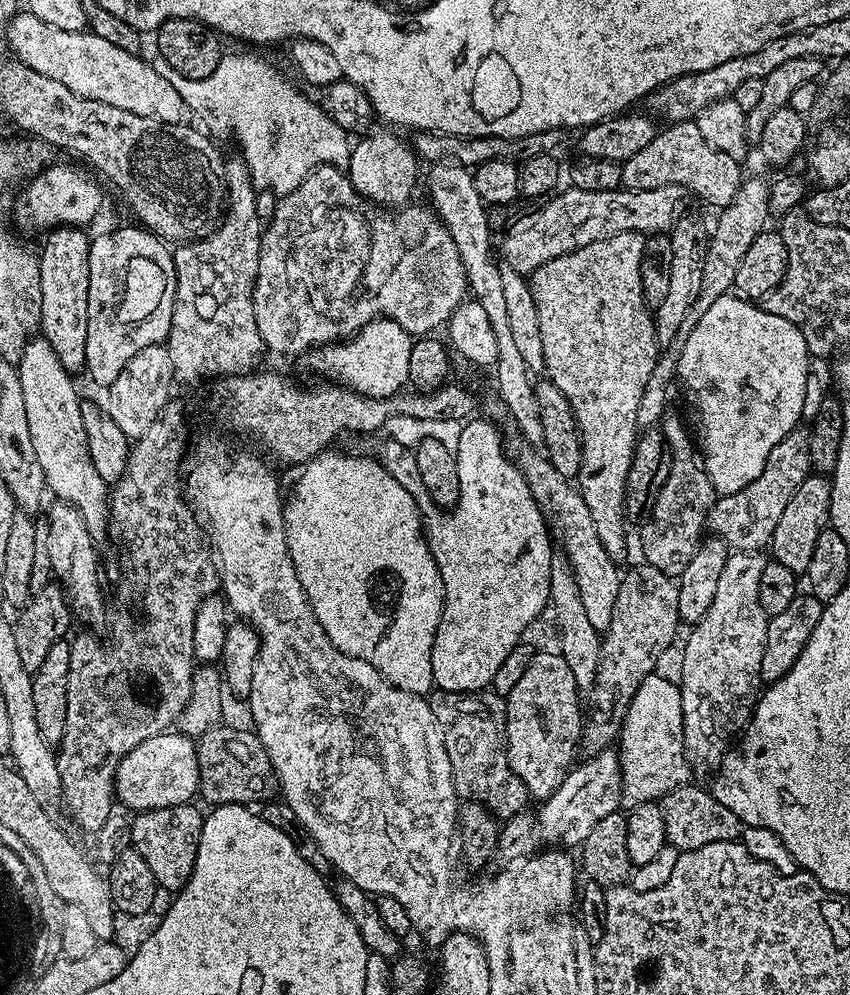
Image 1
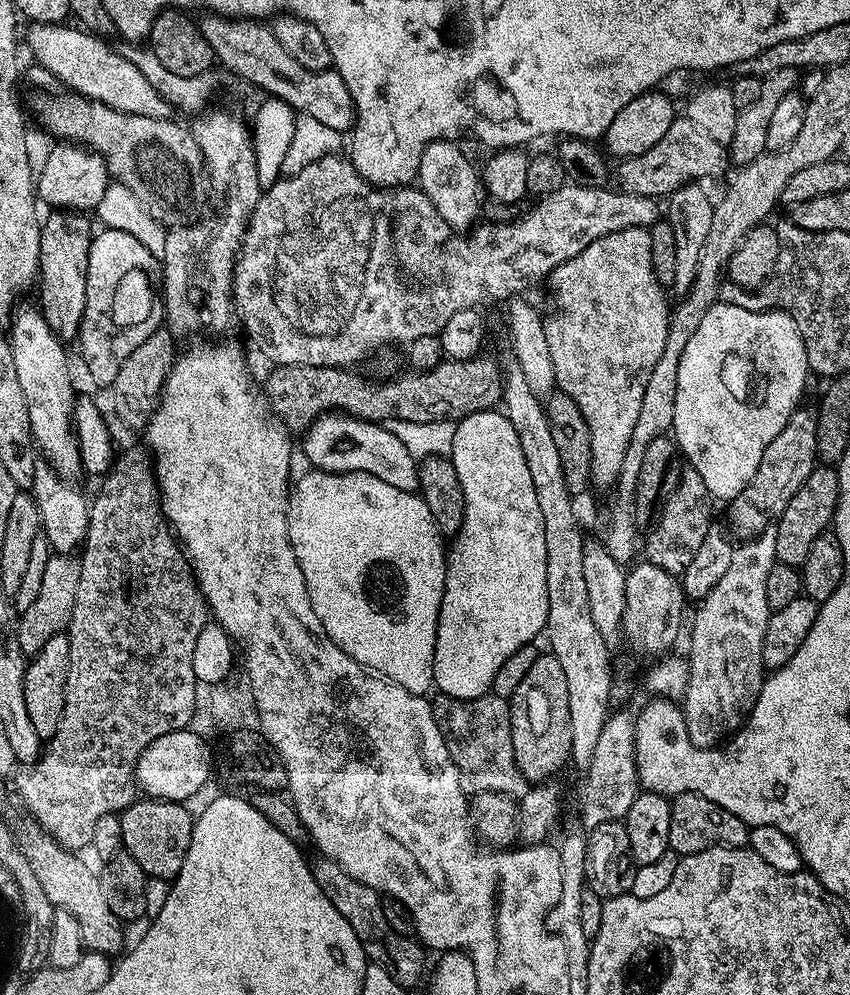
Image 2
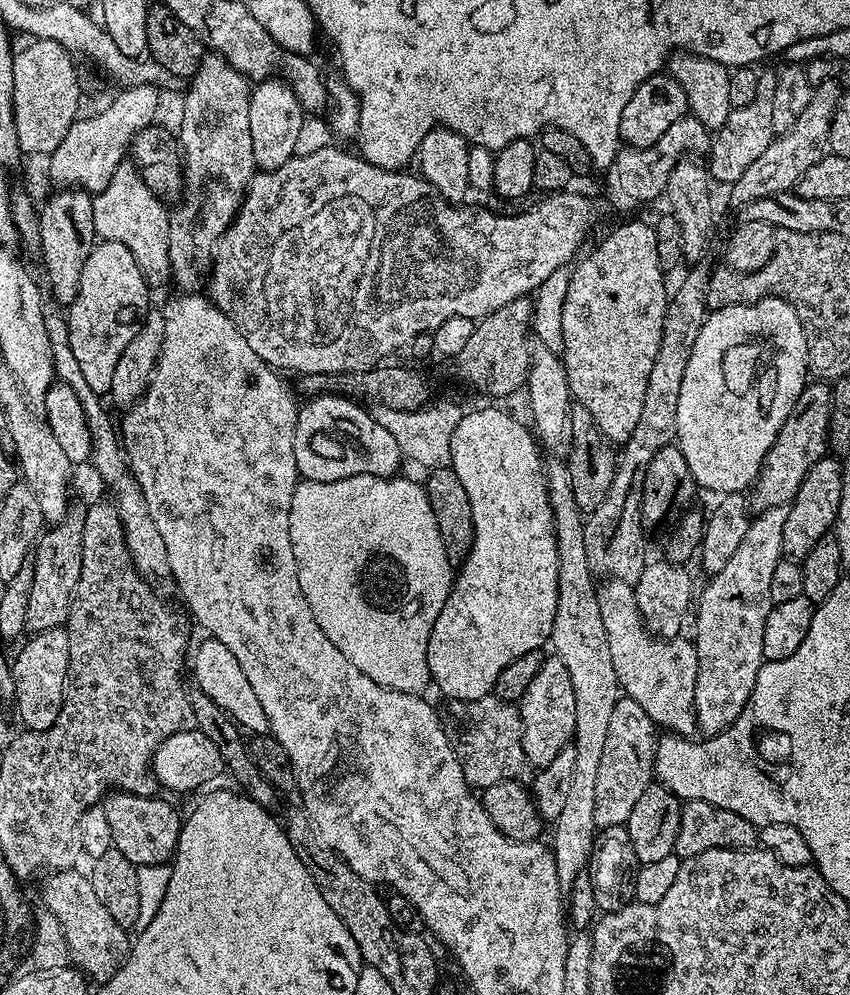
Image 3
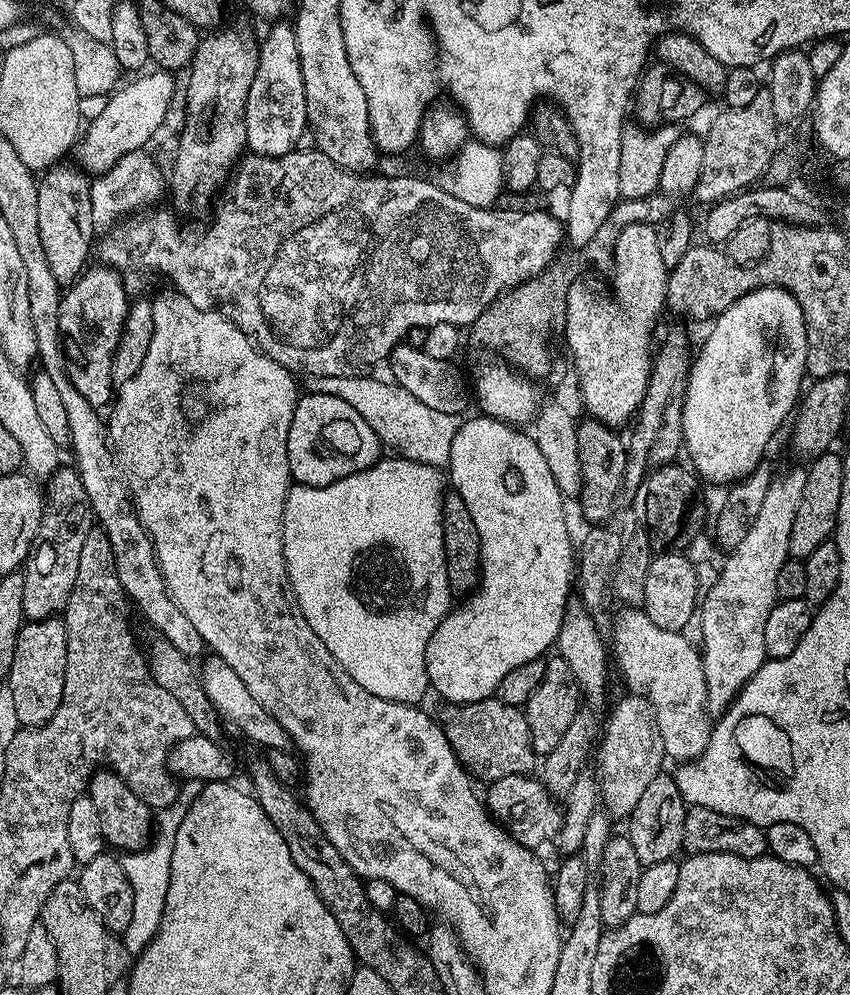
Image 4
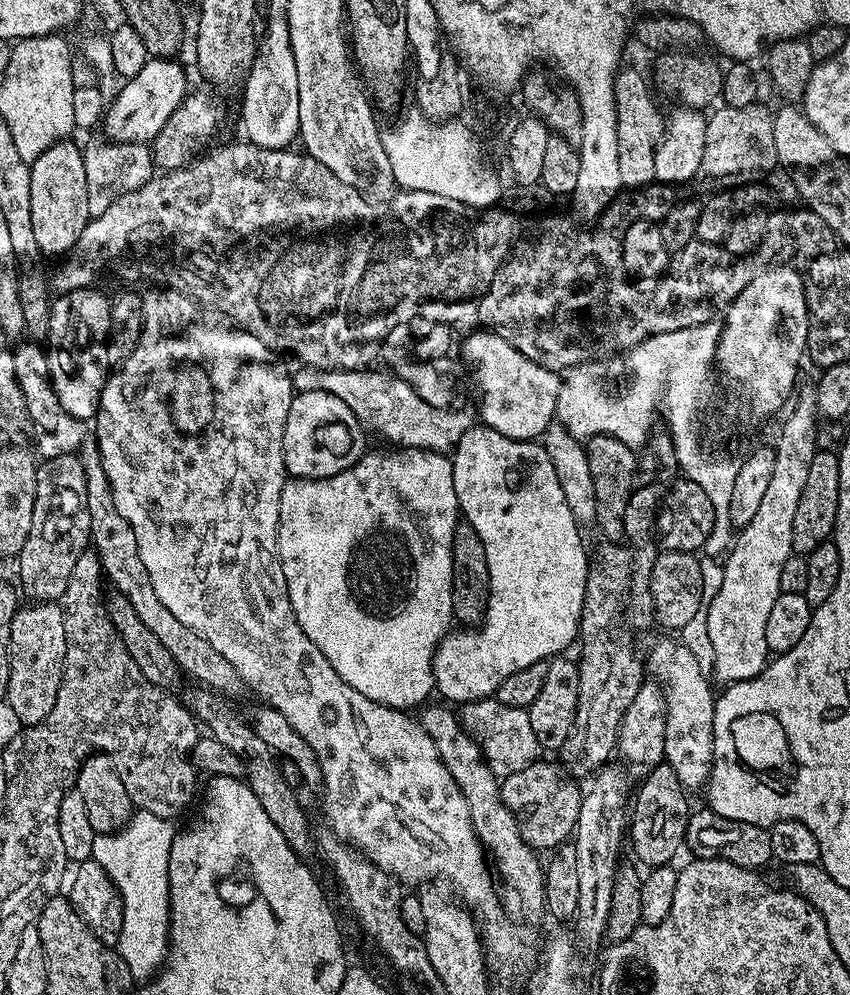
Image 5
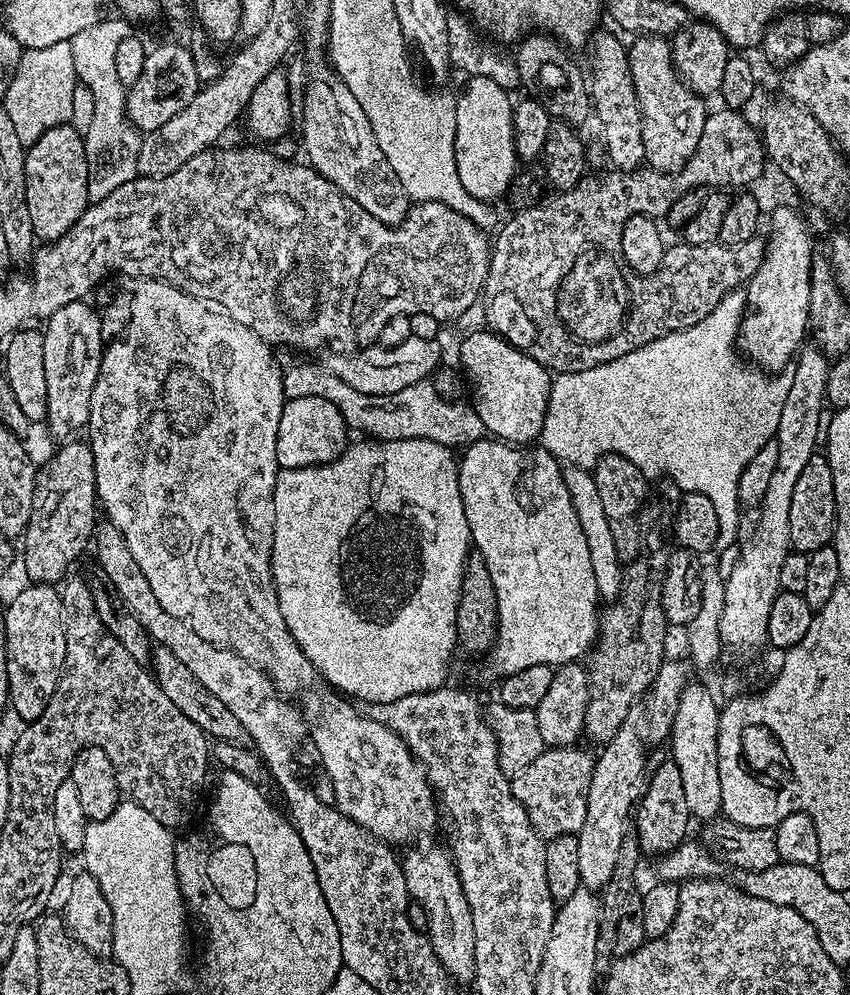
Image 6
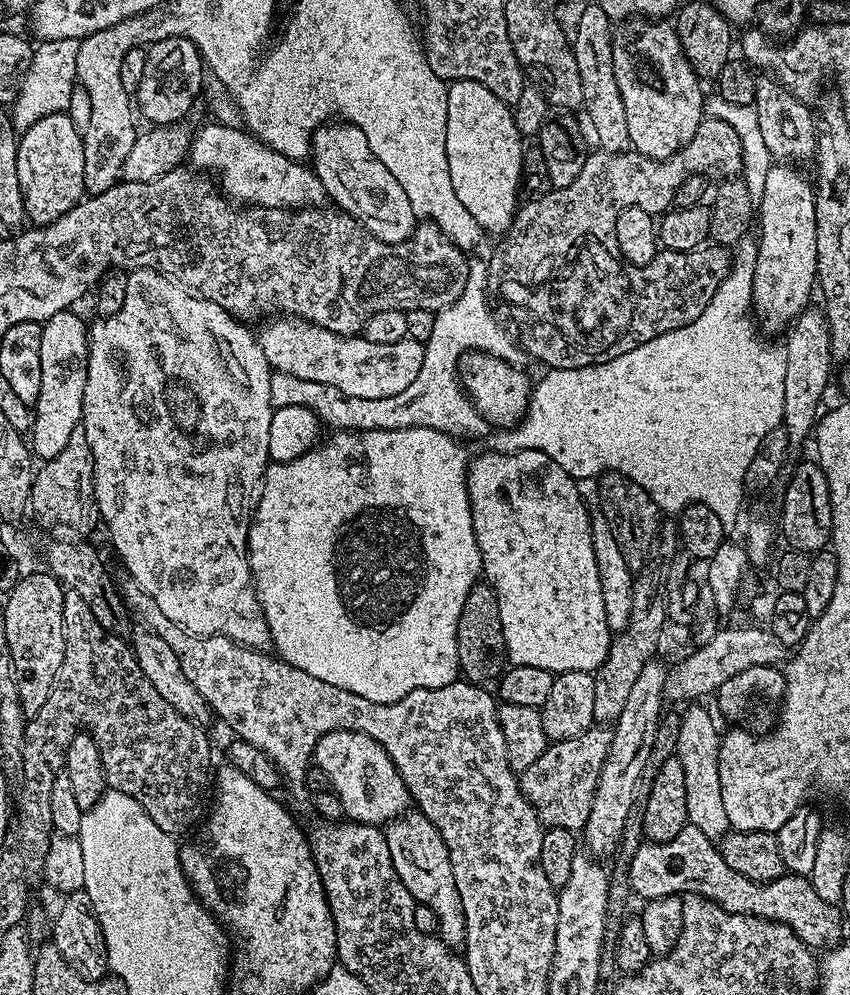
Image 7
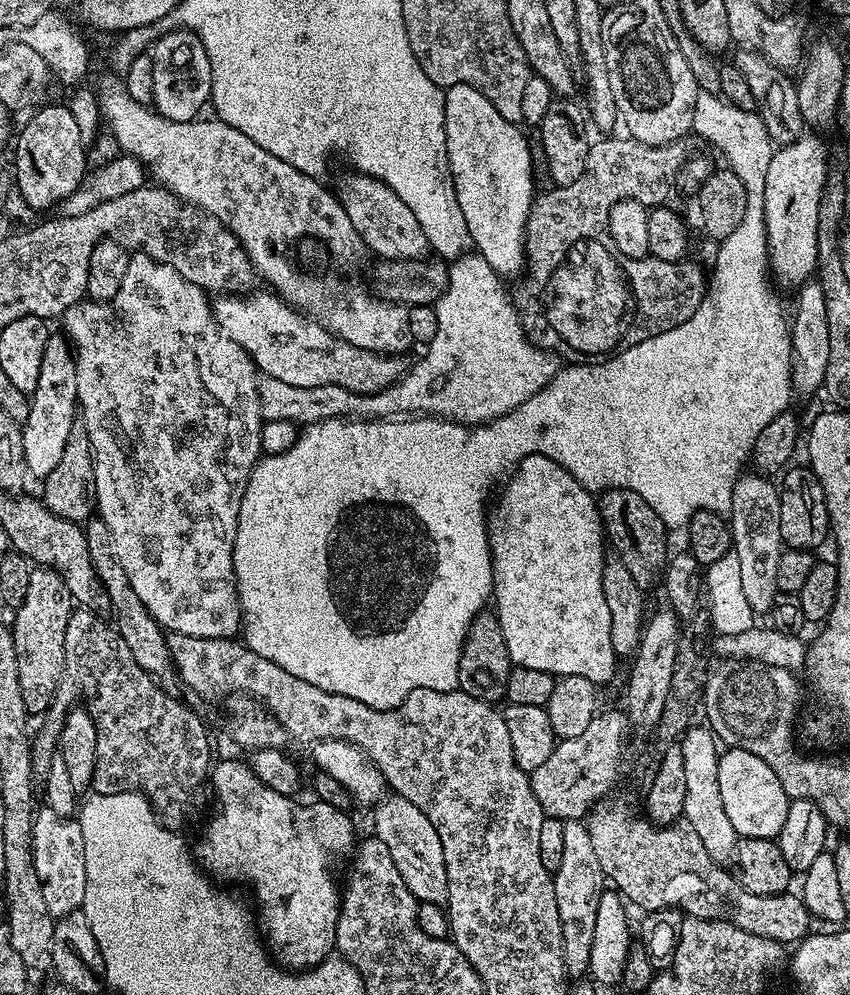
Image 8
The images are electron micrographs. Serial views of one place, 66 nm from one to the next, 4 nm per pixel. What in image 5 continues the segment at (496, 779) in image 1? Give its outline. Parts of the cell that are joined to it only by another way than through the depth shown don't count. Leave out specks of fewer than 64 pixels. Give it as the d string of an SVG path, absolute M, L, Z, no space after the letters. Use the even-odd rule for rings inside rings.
M495 698L487 700L471 700L459 711L460 725L476 739L482 750L484 760L490 770L498 778L518 774L518 770L526 770L526 766L536 763L542 749L534 734L534 726L530 726L530 714L527 708L502 706Z

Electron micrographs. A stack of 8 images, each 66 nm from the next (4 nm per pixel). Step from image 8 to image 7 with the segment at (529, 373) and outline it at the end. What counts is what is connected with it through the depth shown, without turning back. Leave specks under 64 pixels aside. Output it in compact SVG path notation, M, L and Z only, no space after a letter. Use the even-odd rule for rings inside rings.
M472 260L468 266L468 281L459 298L448 308L436 313L434 334L424 344L424 370L402 390L402 394L383 398L350 398L334 386L322 382L306 382L286 374L273 371L270 382L270 398L273 409L286 406L311 408L325 425L337 424L340 430L369 432L370 430L402 430L403 428L429 428L438 430L461 442L487 437L489 425L472 404L461 385L460 360L467 352L484 352L509 362L515 361L517 345L513 337L496 321L488 305L490 268L487 263Z

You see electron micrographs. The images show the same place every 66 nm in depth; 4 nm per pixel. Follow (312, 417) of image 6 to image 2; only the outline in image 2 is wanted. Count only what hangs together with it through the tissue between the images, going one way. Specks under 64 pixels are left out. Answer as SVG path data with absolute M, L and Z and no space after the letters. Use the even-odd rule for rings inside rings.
M323 413L304 434L304 454L311 467L324 472L364 472L398 490L419 491L419 463L410 450L381 423L355 419L344 413Z

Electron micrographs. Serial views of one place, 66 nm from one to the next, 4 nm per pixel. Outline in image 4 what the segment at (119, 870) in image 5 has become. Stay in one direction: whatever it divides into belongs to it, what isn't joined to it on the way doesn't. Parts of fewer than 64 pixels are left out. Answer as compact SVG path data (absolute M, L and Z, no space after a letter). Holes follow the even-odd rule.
M180 806L163 809L159 813L150 843L139 850L129 851L125 855L128 857L120 860L122 870L130 882L130 890L134 892L134 914L130 918L130 926L126 926L122 933L124 949L129 954L140 953L154 938L162 922L162 910L166 906L166 890L170 882L170 858L174 850L174 838L184 814L185 809Z

